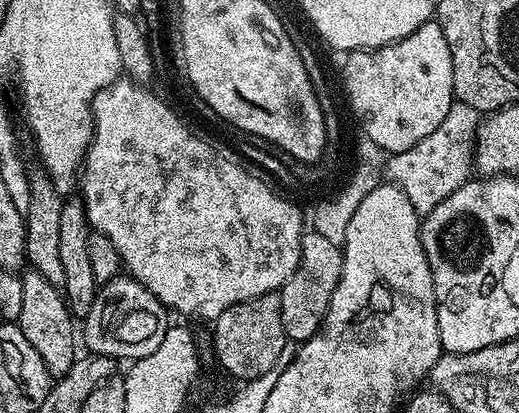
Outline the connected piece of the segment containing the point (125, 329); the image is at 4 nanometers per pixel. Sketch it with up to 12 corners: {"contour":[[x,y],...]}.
{"contour":[[133,277],[99,286],[82,321],[87,352],[158,351],[159,299]]}

